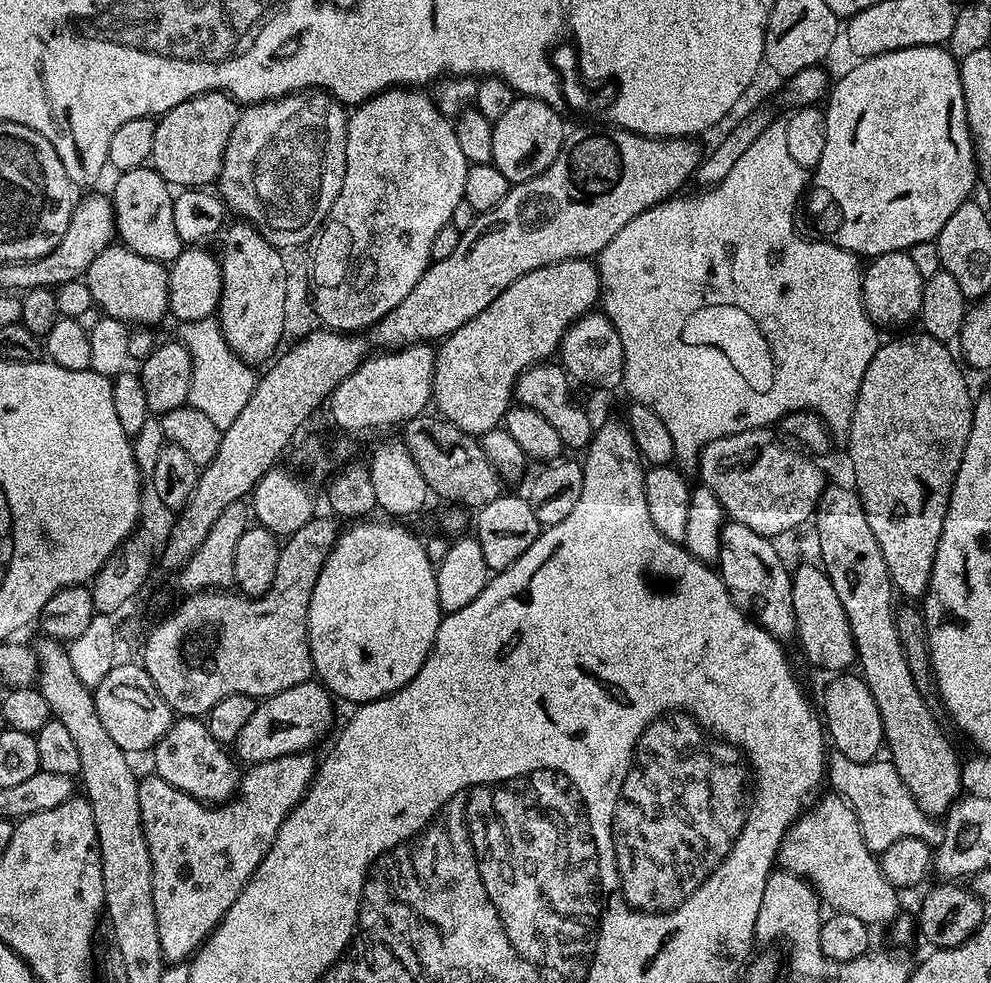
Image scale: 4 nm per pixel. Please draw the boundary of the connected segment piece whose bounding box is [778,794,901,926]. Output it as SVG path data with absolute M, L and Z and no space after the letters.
M829 795L801 812L788 827L780 844L779 867L808 881L829 909L854 914L869 926L891 925L901 911L901 893L882 874L877 857L863 840L854 809L841 795Z

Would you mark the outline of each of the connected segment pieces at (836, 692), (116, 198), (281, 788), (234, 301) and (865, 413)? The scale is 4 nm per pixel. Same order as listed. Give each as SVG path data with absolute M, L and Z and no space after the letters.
M855 675L840 676L825 690L822 716L826 721L827 739L835 751L853 762L870 763L881 755L885 747L884 727L878 714L878 702L874 702L874 694L870 694L863 675Z
M151 166L122 172L115 178L116 185L110 191L110 199L116 215L116 236L119 243L151 260L176 260L182 251L182 238L178 230L174 230L176 202L173 189Z
M311 751L295 752L294 754L286 754L279 756L273 760L267 760L261 764L253 764L241 775L240 786L235 797L223 806L209 806L200 803L199 800L188 796L182 790L178 790L166 782L162 777L155 774L149 774L148 777L141 779L138 783L138 806L140 807L140 817L142 818L142 826L146 834L146 842L150 850L150 858L152 859L152 897L154 898L154 914L158 918L158 938L162 946L162 954L165 961L168 962L184 962L189 959L199 949L200 945L211 936L212 932L219 924L220 919L226 914L226 910L230 910L230 906L234 906L234 902L238 898L238 894L242 894L242 890L246 886L246 882L250 882L250 878L254 874L254 870L258 870L258 866L262 862L262 858L266 858L266 854L270 850L270 846L274 842L274 838L278 834L278 830L282 826L282 822L292 813L294 806L300 804L302 797L307 794L308 787L312 785L312 780L316 777L318 767L317 757L312 757Z
M235 222L224 236L224 253L219 253L221 270L221 298L218 309L220 329L230 346L230 350L251 366L271 361L281 347L280 339L285 339L283 315L285 313L286 275L282 266L282 254L258 230L247 222Z
M919 335L904 336L901 340L881 343L877 347L874 358L870 358L870 366L866 366L862 386L858 386L858 398L854 402L854 414L846 437L848 460L852 463L852 476L856 479L854 491L860 497L874 538L878 538L895 591L899 595L901 592L908 602L919 601L928 590L928 579L934 570L934 554L938 554L938 538L942 538L952 487L970 438L974 407L974 392L972 396L968 380L964 377L965 369L956 365L957 357L954 352L952 357L948 349L951 347L933 336Z

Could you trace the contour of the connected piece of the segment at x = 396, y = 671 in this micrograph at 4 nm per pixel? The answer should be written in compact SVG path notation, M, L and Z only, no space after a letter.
M374 519L353 523L353 528L337 535L336 545L318 574L308 611L308 641L315 675L333 697L341 696L352 706L368 704L406 686L426 662L442 619L436 570L427 557L425 541L398 525L401 523Z

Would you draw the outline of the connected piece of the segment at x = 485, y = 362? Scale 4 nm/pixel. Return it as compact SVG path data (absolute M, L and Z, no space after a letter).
M591 259L563 260L538 270L530 270L518 282L504 288L482 314L470 318L458 330L439 341L435 349L436 365L432 379L432 400L435 411L463 432L477 438L501 427L504 413L514 400L516 380L529 367L557 355L563 335L577 319L591 313L601 299L600 269Z

